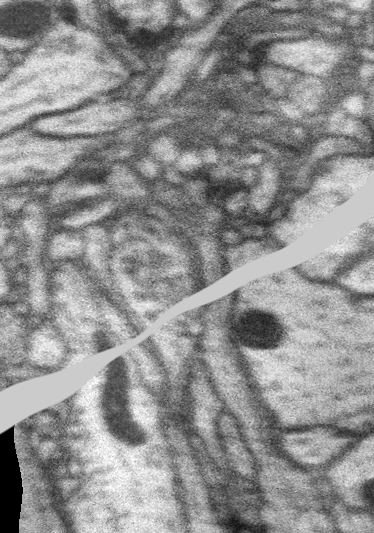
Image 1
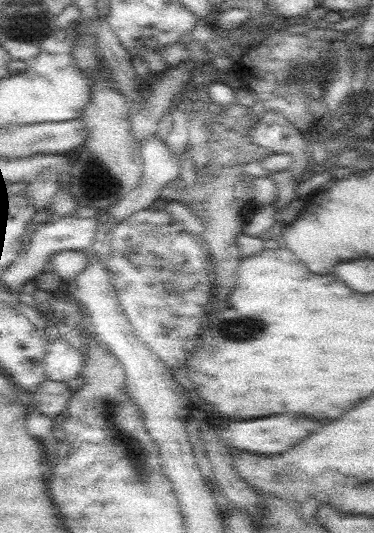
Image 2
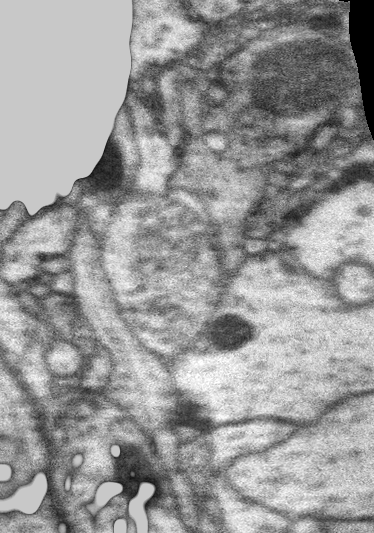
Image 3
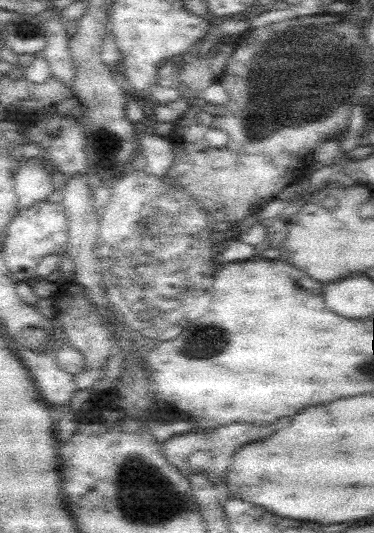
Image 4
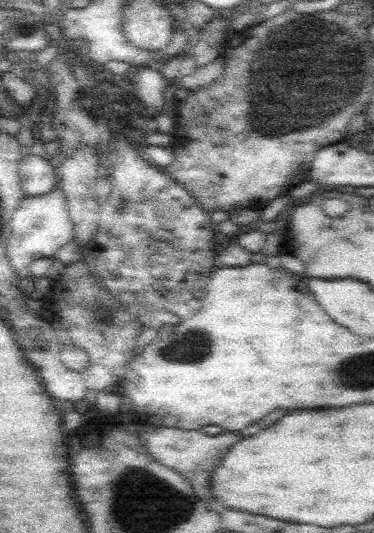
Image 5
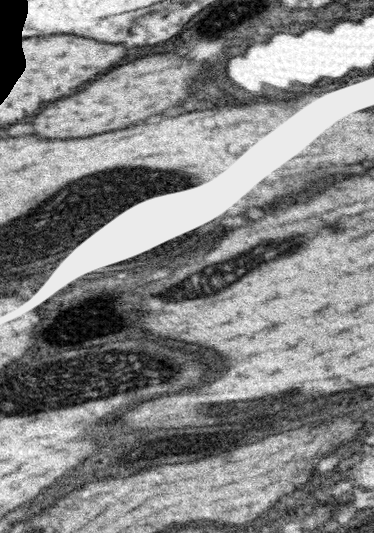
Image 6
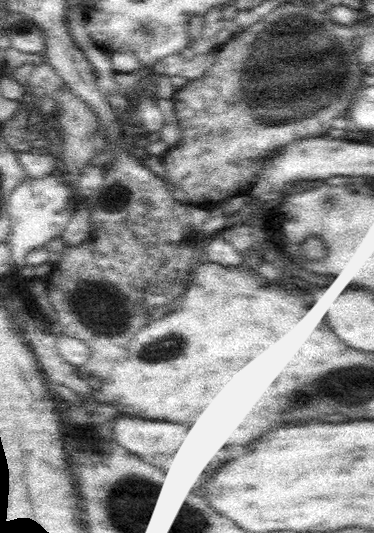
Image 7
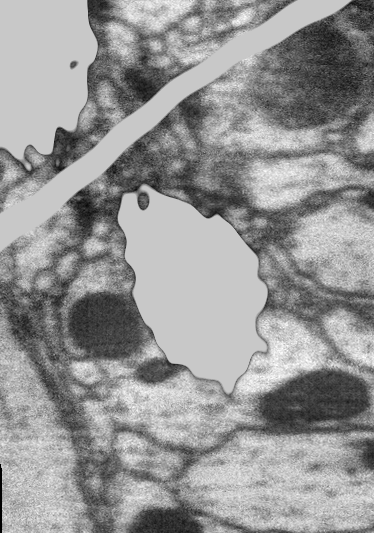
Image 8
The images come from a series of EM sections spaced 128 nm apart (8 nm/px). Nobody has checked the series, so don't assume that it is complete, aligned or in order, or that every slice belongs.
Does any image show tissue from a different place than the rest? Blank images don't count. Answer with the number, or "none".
6

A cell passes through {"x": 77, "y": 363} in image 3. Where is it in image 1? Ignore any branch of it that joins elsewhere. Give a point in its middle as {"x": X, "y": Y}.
{"x": 46, "y": 350}

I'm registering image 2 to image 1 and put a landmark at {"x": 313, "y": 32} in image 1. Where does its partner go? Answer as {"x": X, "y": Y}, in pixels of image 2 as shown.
{"x": 317, "y": 42}

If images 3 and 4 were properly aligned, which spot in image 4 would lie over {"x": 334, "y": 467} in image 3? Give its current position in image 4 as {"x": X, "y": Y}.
{"x": 327, "y": 467}

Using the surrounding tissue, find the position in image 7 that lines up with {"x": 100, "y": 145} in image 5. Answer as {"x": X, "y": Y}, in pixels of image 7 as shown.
{"x": 95, "y": 143}

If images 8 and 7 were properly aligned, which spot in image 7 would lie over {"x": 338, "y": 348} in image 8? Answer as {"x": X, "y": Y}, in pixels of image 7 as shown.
{"x": 336, "y": 342}

